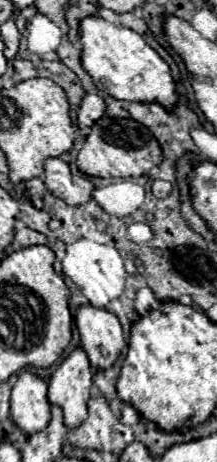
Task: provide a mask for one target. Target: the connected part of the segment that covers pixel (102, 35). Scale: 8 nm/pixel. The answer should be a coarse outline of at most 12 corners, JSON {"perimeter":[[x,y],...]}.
{"perimeter":[[81,22],[83,68],[123,102],[179,102],[169,64],[133,30]]}

